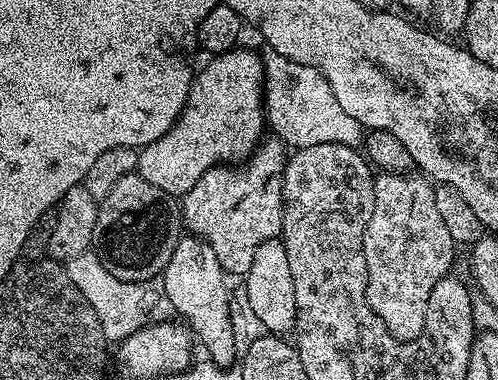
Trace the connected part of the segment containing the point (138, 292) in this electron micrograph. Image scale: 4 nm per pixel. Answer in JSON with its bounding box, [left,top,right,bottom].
[65,251,173,343]

